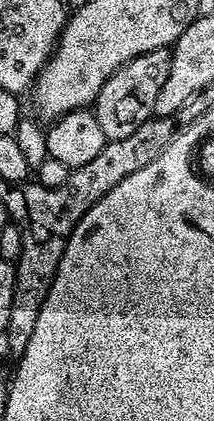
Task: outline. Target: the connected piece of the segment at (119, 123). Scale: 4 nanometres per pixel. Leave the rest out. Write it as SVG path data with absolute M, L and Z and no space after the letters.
M159 46L147 54L139 54L131 58L107 82L103 82L103 90L99 90L95 101L95 115L99 126L103 126L106 141L127 138L127 134L135 134L143 122L153 116L155 98L159 98L159 90L163 90L163 82L167 82L167 74L171 74L172 51L168 47Z

